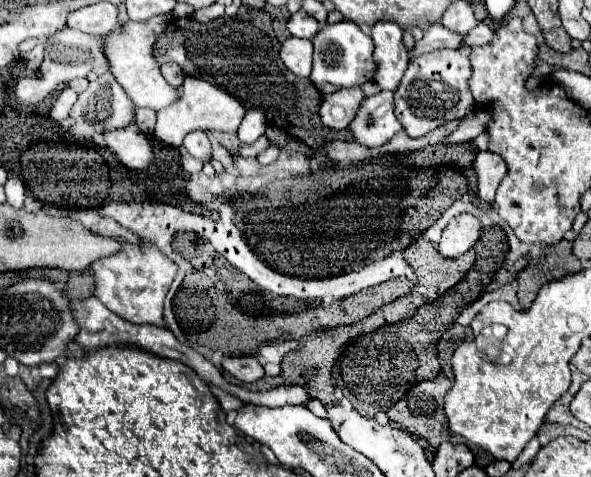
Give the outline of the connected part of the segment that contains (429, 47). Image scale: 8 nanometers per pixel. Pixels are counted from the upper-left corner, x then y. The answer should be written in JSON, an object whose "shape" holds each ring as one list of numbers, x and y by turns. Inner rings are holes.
{"shape":[[434,24,434,26,430,26,430,30,424,32,424,38,418,40,412,50,408,50,408,56,412,60,426,52,438,50,438,48,462,48,462,38,464,38,462,34,450,32,442,24]]}

